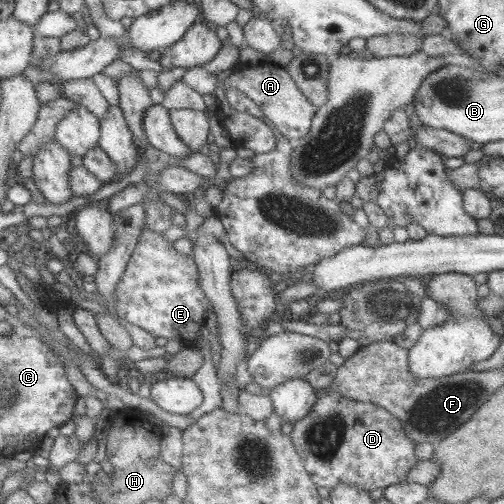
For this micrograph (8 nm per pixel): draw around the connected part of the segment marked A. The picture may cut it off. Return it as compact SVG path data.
M261 64L259 66L250 66L243 71L231 73L229 77L219 82L215 96L218 101L223 102L223 114L231 116L233 106L228 99L228 90L230 88L238 88L247 96L250 96L261 108L263 115L269 119L272 124L292 142L301 140L312 129L312 122L318 108L303 94L303 91L298 87L298 83L291 76L290 71L285 67L277 64L269 66Z

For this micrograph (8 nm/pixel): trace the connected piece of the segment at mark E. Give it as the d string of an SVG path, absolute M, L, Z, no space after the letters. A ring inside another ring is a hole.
M147 224L119 283L117 294L116 312L120 318L140 326L155 337L175 340L183 348L193 348L199 345L199 332L207 324L207 312L214 308L200 285L200 270L193 254L186 255L177 252L173 243L165 238L163 233L155 232L147 227Z

